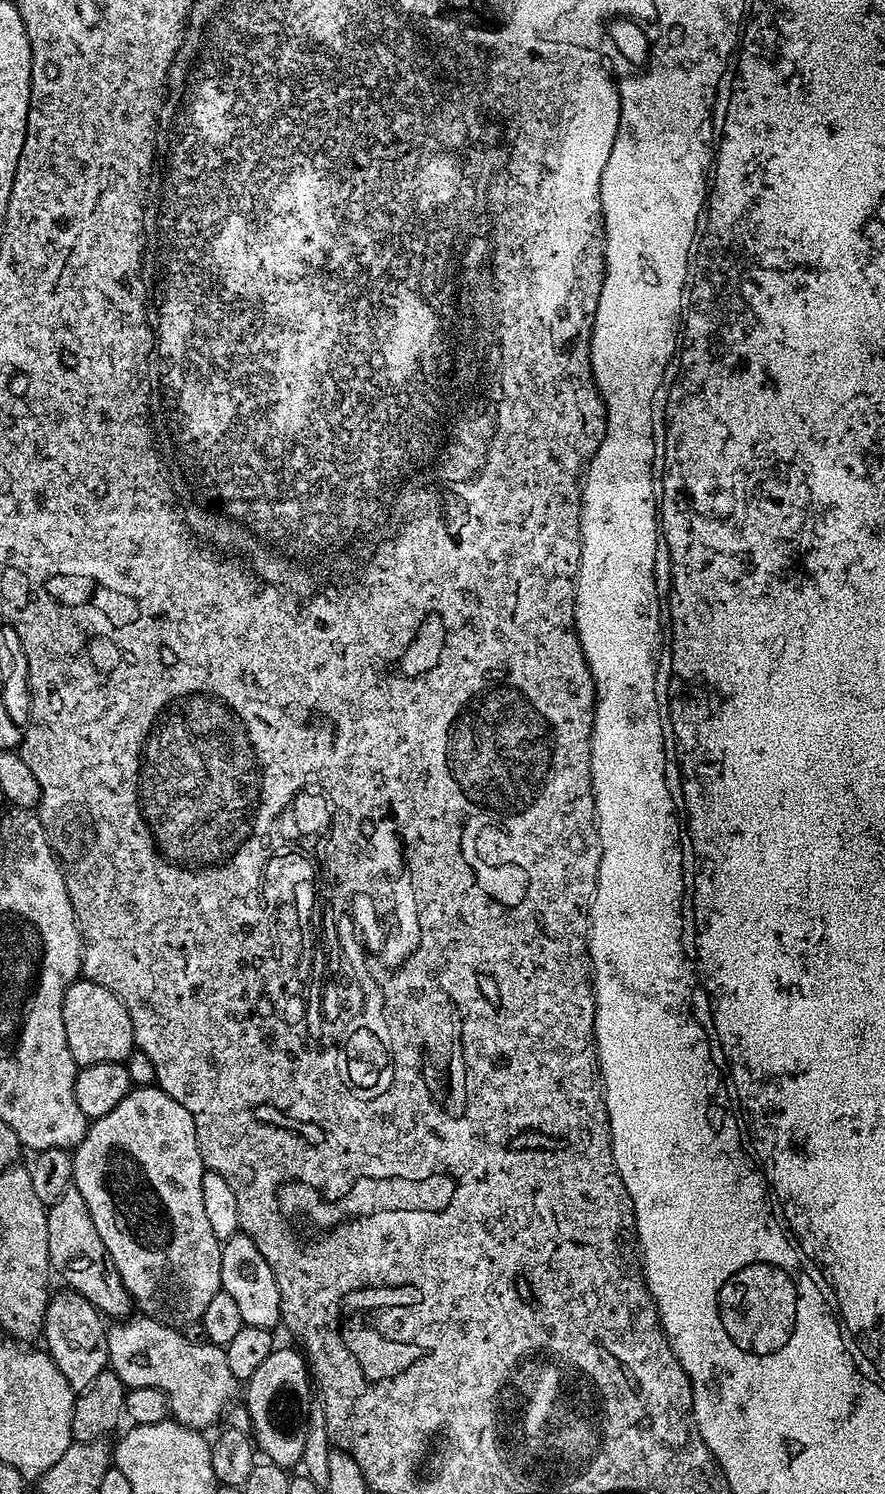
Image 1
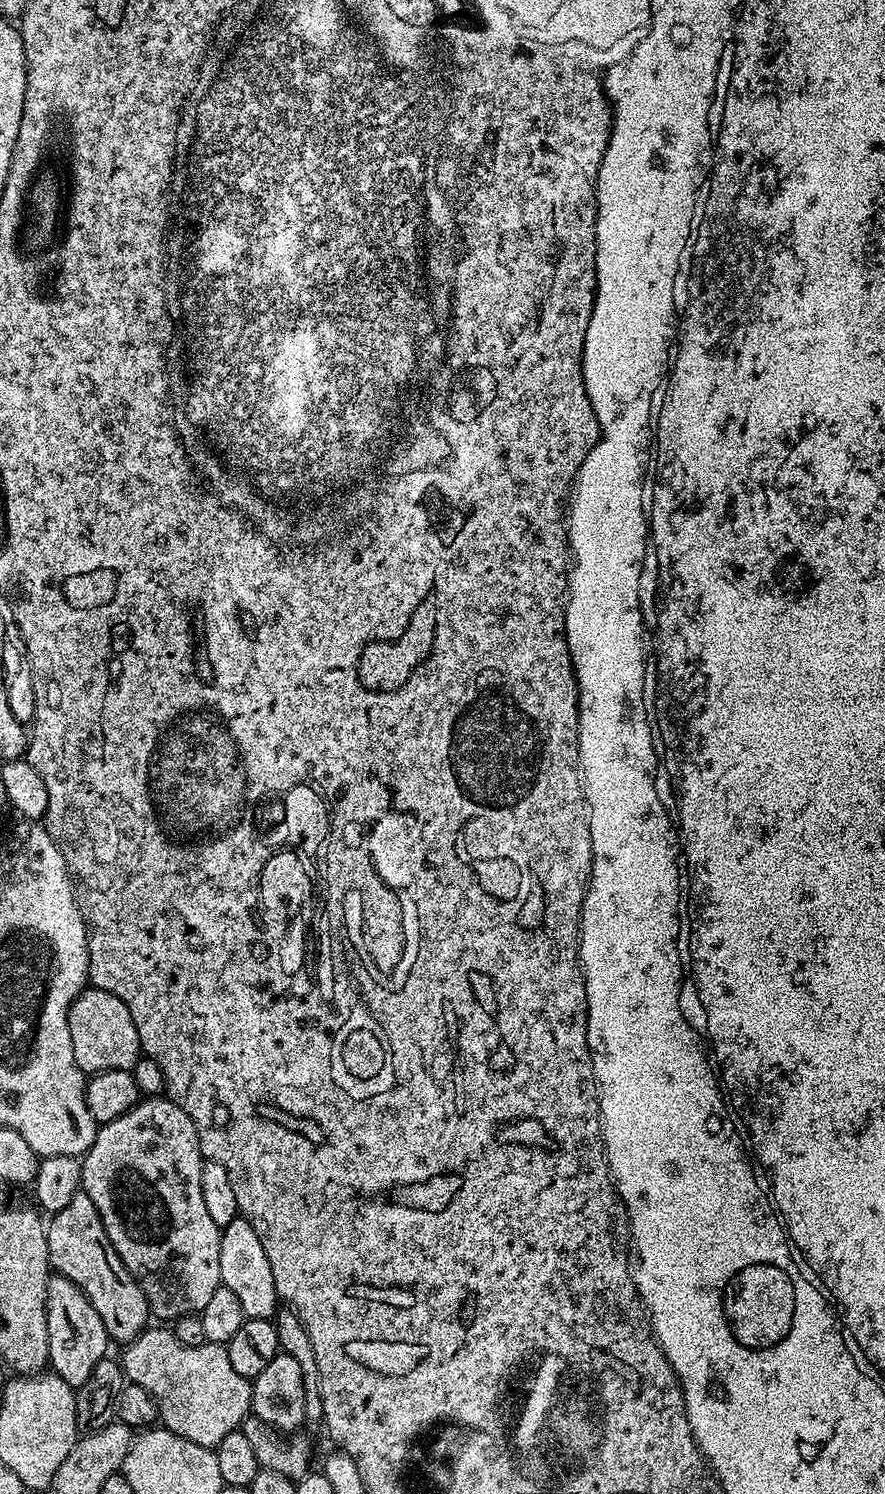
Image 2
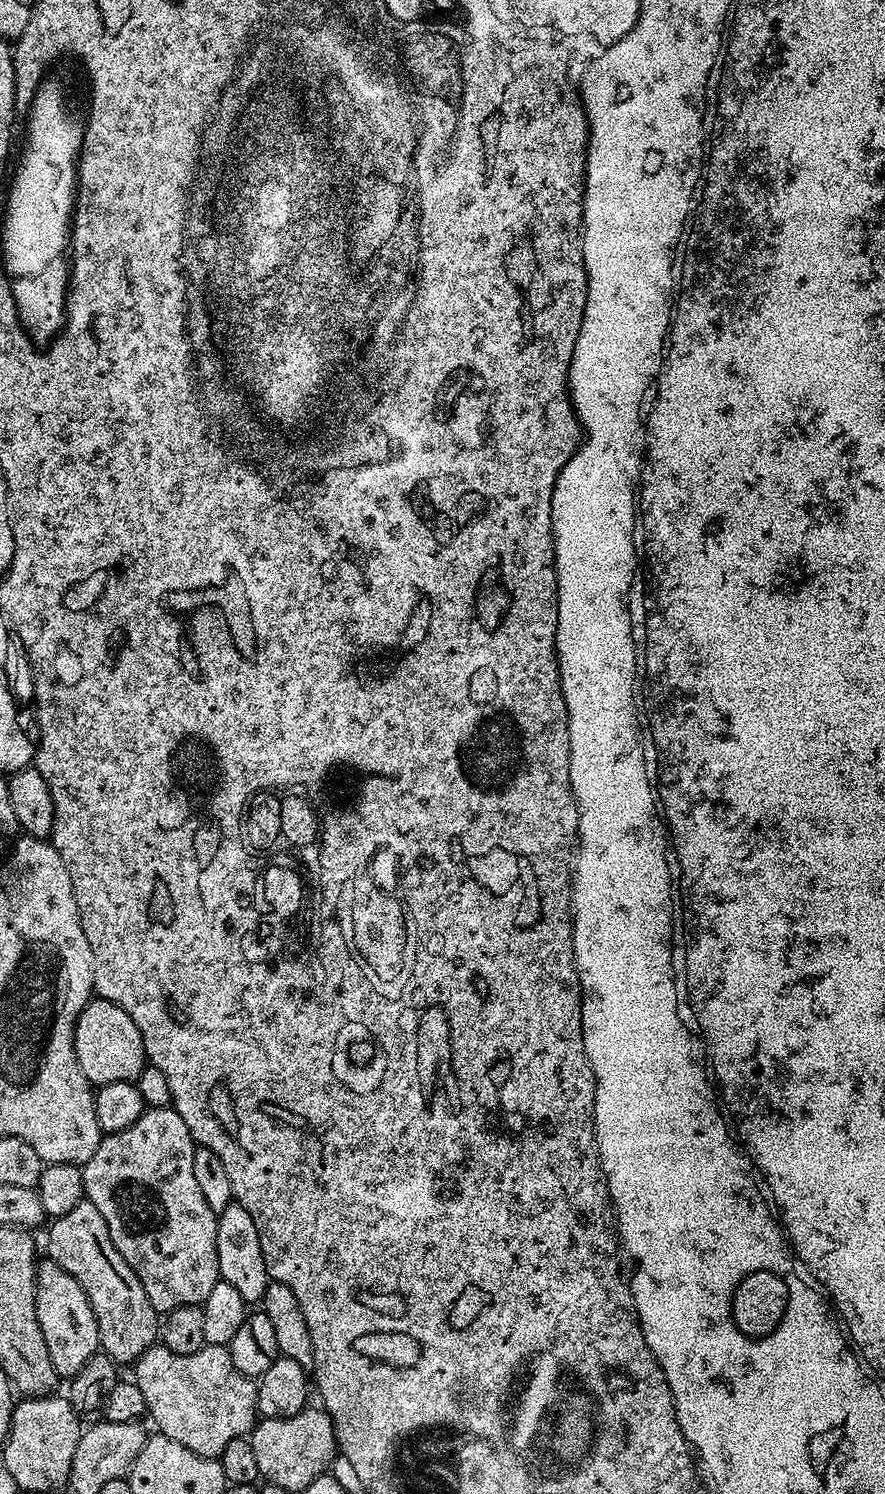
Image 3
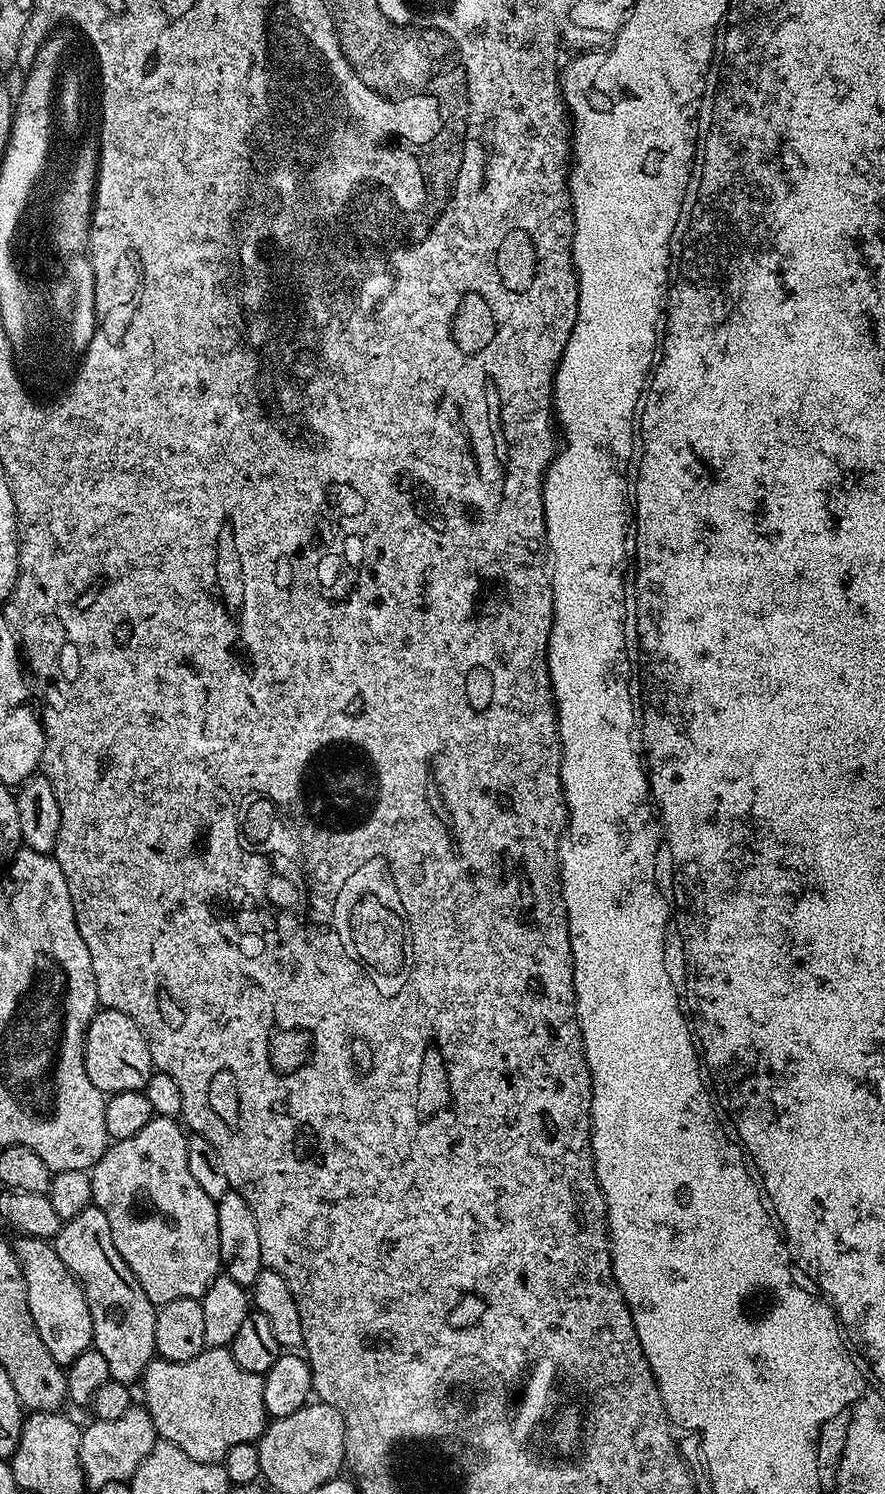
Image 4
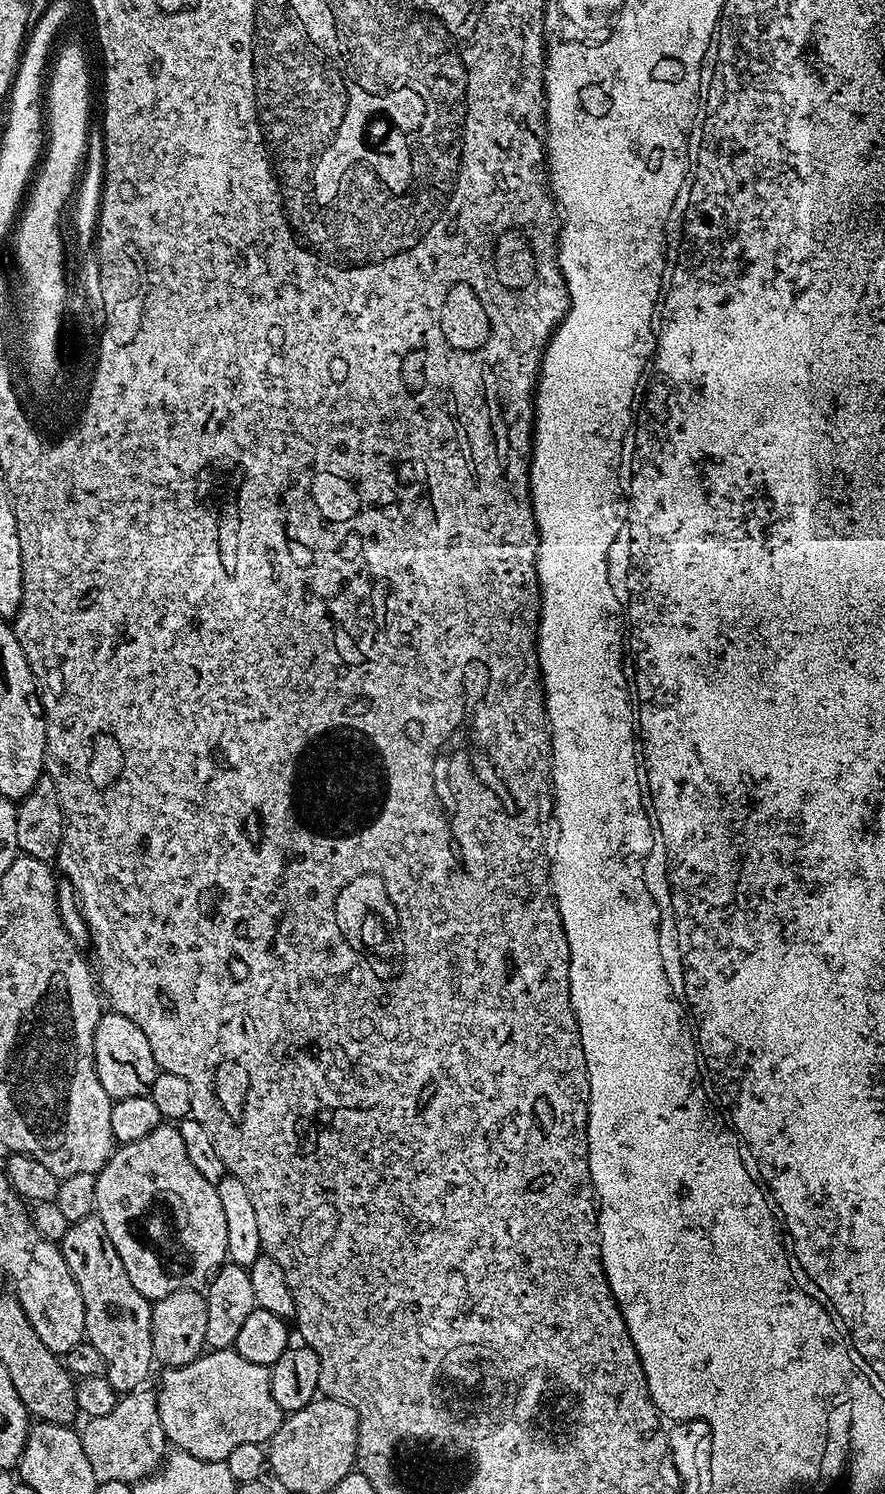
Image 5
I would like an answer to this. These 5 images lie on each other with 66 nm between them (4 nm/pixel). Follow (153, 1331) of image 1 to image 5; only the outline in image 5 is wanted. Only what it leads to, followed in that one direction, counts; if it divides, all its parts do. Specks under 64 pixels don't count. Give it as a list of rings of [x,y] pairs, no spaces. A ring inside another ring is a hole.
[[[235,1347],[205,1351],[184,1368],[164,1368],[161,1373],[160,1384],[164,1387],[164,1393],[159,1393],[156,1405],[160,1411],[162,1430],[173,1449],[189,1452],[194,1458],[227,1461],[230,1450],[246,1446],[246,1442],[267,1445],[284,1422],[286,1413],[274,1400],[269,1366],[246,1362]]]

